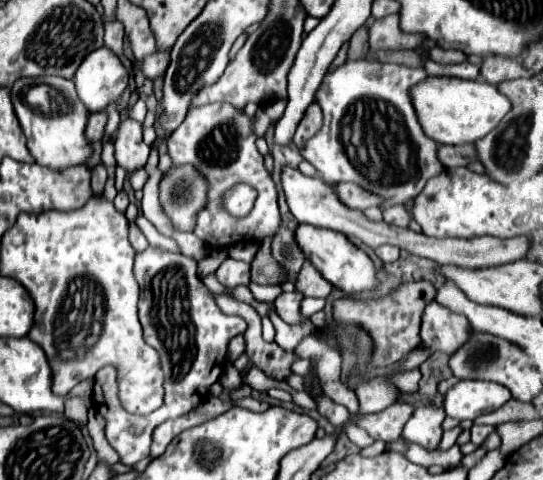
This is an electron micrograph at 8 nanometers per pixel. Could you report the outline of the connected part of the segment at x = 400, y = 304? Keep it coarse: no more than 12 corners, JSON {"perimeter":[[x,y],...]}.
{"perimeter":[[427,280],[381,300],[341,298],[333,316],[369,330],[371,366],[419,346],[421,316],[435,300]]}

